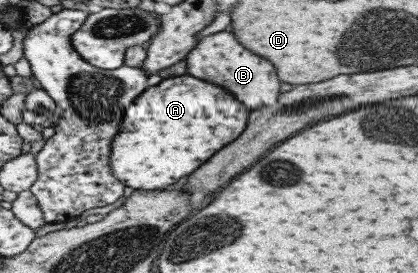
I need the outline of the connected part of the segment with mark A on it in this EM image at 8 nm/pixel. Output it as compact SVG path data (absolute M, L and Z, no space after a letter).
M188 75L162 79L157 85L147 86L130 105L124 106L120 132L112 137L110 172L120 184L136 191L158 192L174 184L178 178L196 170L224 144L234 140L246 126L246 110L228 92L204 80Z

